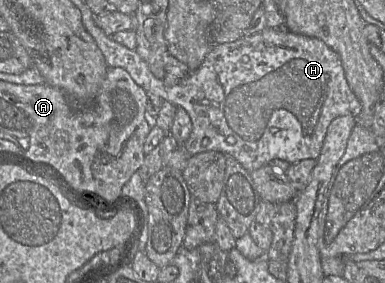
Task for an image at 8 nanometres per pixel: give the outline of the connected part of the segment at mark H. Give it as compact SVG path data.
M268 28L263 31L244 36L234 42L224 44L214 44L207 54L201 66L190 71L189 68L173 57L169 51L166 57L164 84L174 89L173 93L161 93L164 101L172 103L176 107L183 108L190 116L192 121L192 131L186 142L183 143L184 149L188 155L193 156L207 151L218 151L225 155L233 156L248 172L261 168L274 159L281 159L288 163L295 164L301 160L314 159L320 155L320 151L326 136L327 129L331 122L345 115L356 115L360 109L360 102L350 89L345 77L344 69L340 56L327 46L322 40L302 34L292 33L286 28Z

